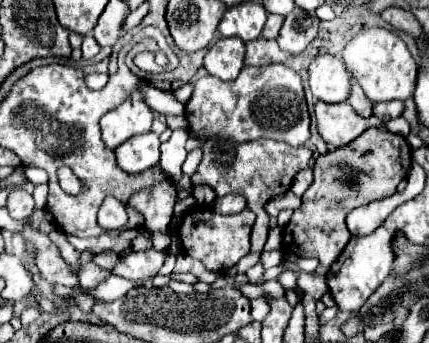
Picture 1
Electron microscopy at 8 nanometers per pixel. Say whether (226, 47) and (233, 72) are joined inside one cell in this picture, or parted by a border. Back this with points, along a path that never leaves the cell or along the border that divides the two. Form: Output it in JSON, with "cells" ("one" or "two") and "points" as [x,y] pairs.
{"cells":"one","points":[[232,58]]}

